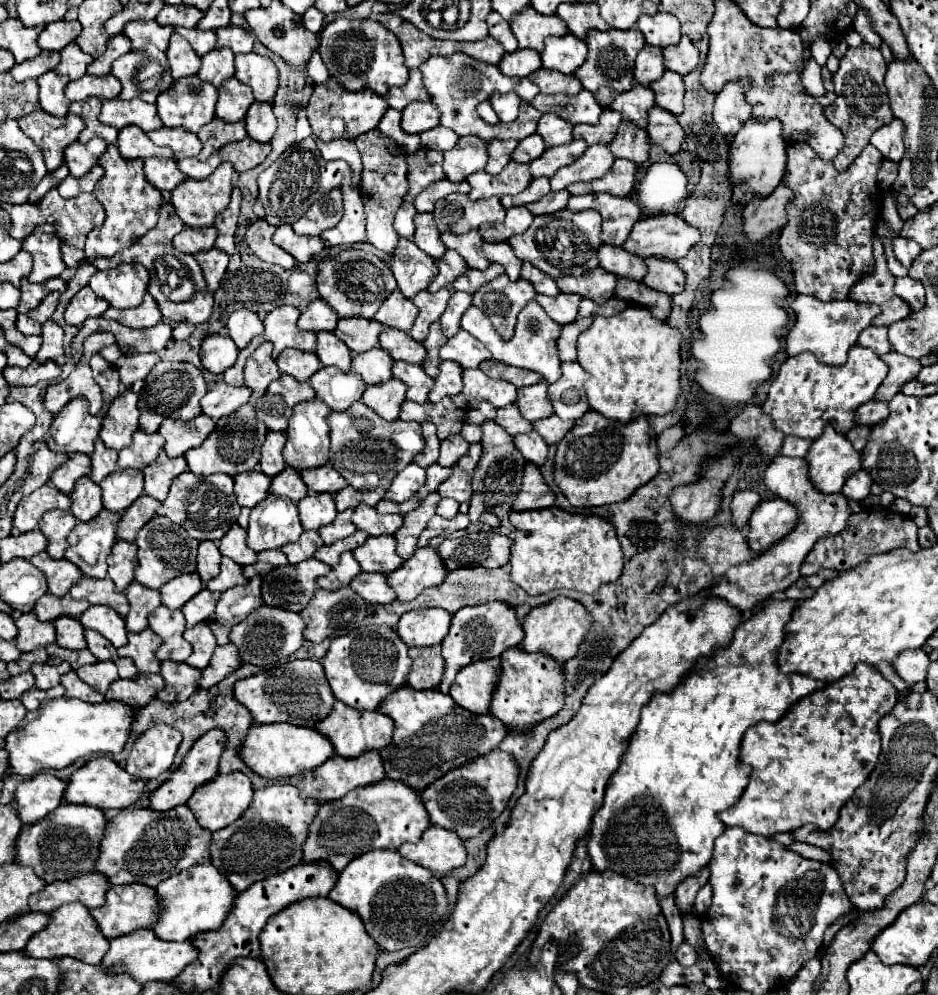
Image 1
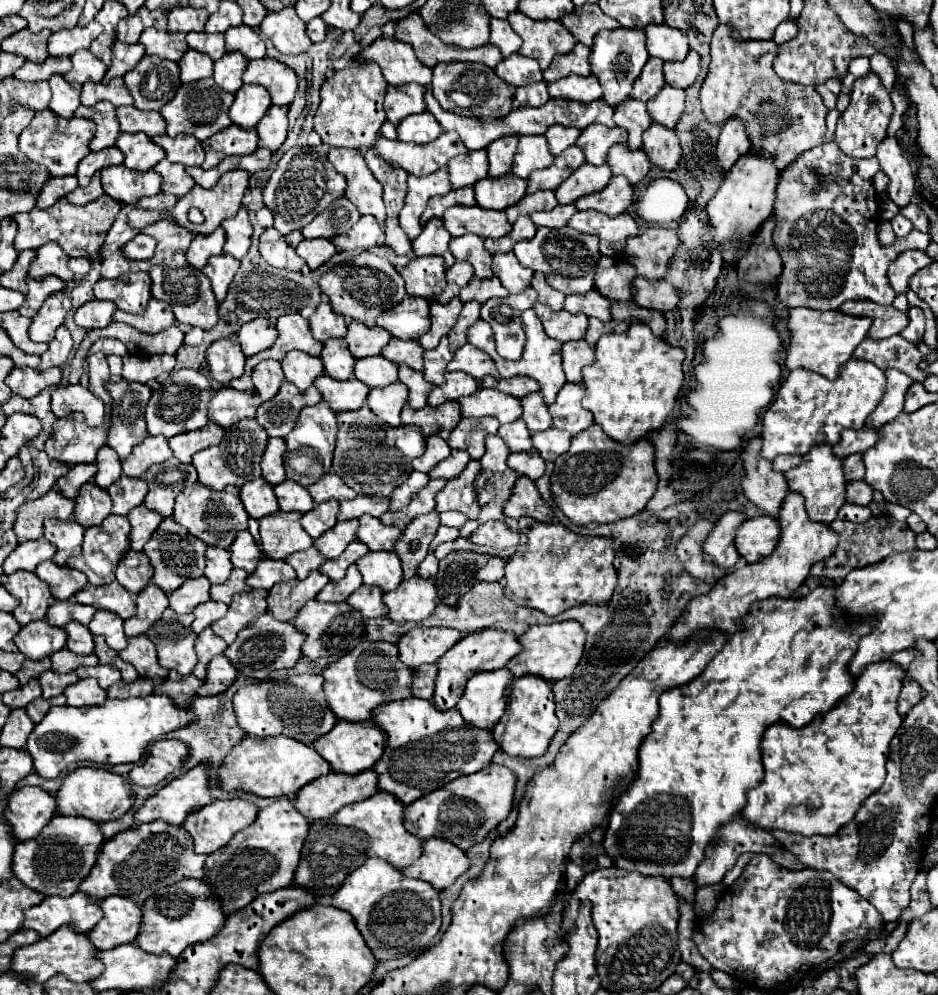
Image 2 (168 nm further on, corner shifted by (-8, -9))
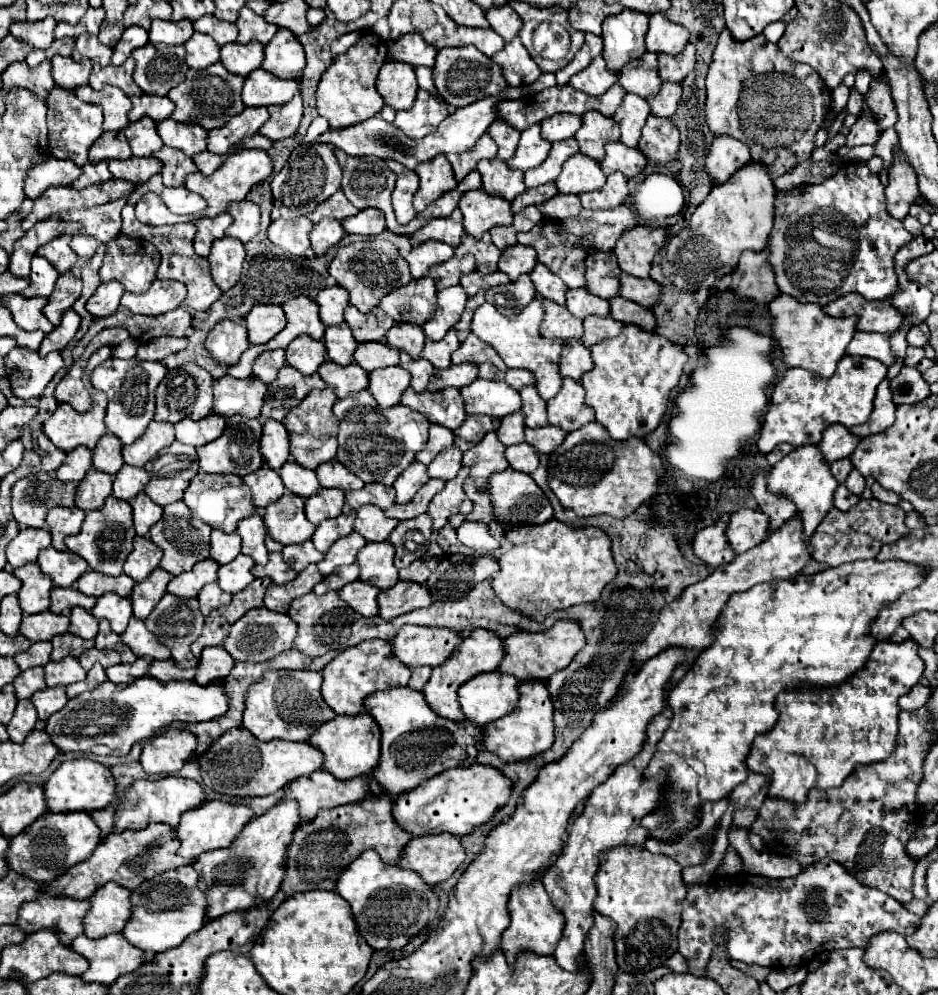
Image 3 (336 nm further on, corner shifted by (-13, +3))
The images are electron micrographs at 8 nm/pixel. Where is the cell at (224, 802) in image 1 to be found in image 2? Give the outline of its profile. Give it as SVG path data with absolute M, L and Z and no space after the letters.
M213 801L205 805L205 809L191 813L185 819L183 829L193 837L195 853L211 855L213 851L227 845L237 831L251 825L255 817L257 809L249 801Z

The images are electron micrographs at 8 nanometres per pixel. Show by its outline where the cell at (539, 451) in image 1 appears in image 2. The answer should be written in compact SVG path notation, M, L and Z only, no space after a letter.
M523 451L523 453L511 453L507 459L507 465L517 473L525 475L529 479L539 479L545 471L545 461L535 451Z

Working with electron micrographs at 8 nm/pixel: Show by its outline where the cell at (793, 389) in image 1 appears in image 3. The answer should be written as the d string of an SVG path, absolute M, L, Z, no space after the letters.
M844 355L838 361L836 373L828 379L818 377L816 373L802 367L788 369L772 391L768 413L764 417L764 425L760 429L760 437L756 443L758 449L762 453L770 453L778 443L790 443L794 447L812 443L818 445L824 429L832 423L854 427L868 421L872 413L876 387L886 377L886 371L888 367L882 365L882 361L854 355Z

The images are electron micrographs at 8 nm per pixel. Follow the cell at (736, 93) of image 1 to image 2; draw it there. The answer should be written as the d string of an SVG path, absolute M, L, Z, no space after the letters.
M729 119L721 129L721 135L717 141L717 151L715 151L719 171L727 173L733 167L733 163L749 151L751 151L751 143L747 139L743 123L739 119Z

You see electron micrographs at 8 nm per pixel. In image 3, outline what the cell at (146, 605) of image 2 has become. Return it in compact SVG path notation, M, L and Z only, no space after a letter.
M158 567L158 569L154 569L154 573L150 573L150 577L136 583L134 593L130 595L136 619L146 619L150 615L150 611L156 607L160 597L166 593L170 579L172 579L172 575Z

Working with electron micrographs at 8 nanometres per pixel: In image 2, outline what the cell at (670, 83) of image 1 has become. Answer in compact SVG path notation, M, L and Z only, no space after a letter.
M665 85L657 97L647 103L647 113L655 123L661 123L669 129L675 127L677 119L685 109L685 91Z

